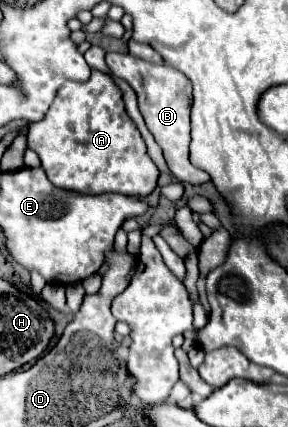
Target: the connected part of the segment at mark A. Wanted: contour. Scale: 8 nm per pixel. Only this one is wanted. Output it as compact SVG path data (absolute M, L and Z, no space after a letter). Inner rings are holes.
M96 69L86 83L68 81L44 119L30 123L28 147L44 161L48 179L62 189L78 189L90 195L122 193L146 197L158 183L158 167L148 157L146 143L124 109L120 87L112 75Z

